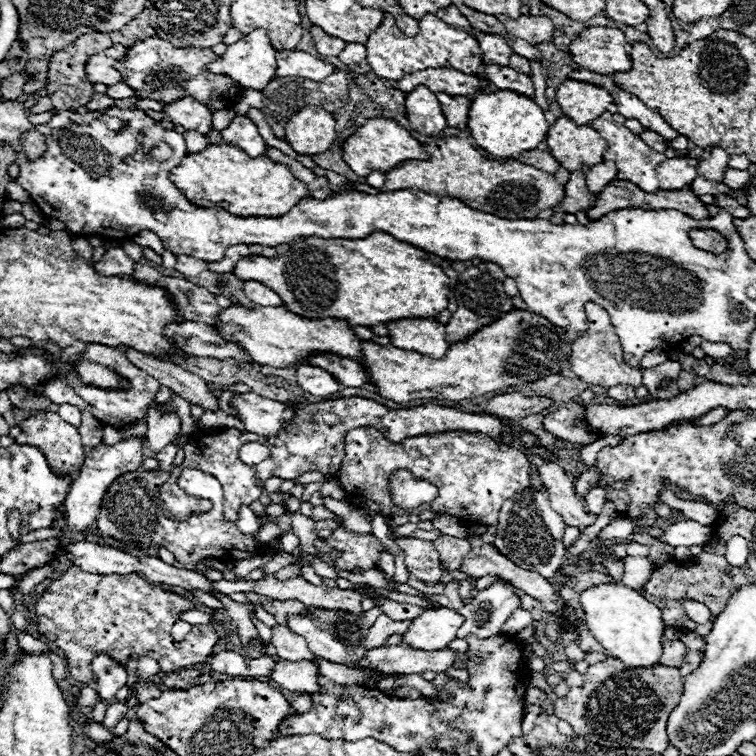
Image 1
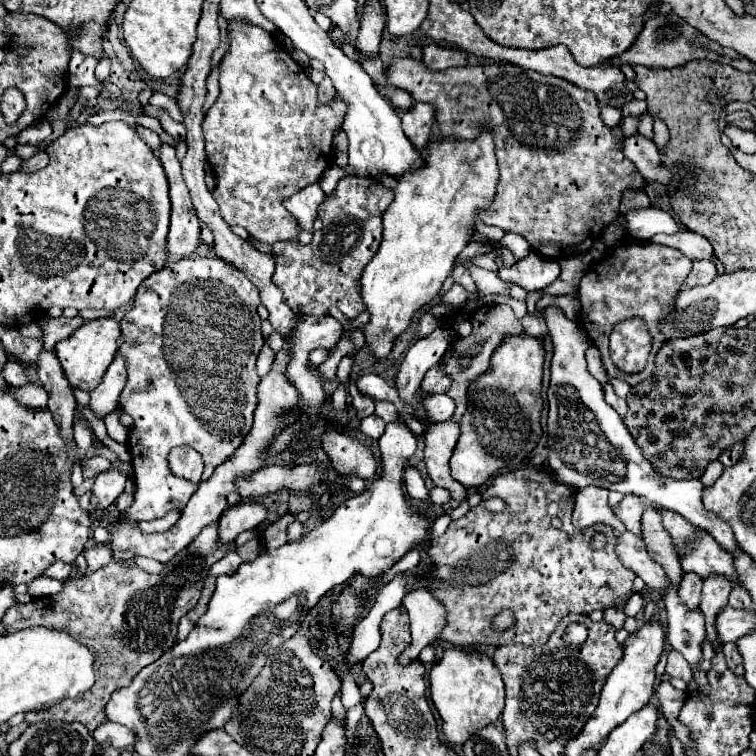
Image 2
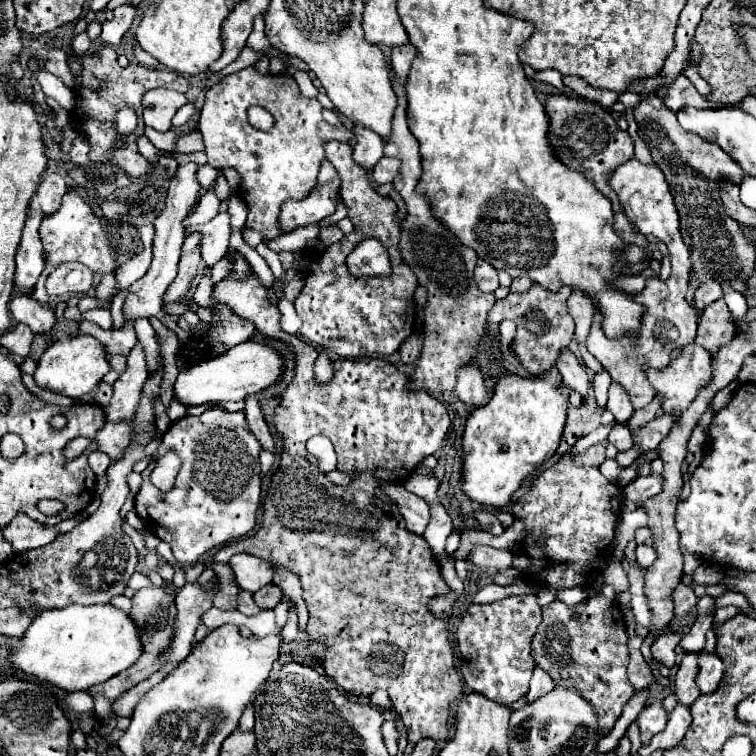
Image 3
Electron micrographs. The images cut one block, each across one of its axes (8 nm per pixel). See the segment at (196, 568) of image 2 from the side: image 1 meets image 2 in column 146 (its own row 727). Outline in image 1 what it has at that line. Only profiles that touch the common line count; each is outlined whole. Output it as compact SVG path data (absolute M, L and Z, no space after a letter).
M618 658L592 664L584 684L554 702L554 714L566 720L578 736L606 748L638 748L662 754L668 748L666 720L684 692L678 668L626 668Z

